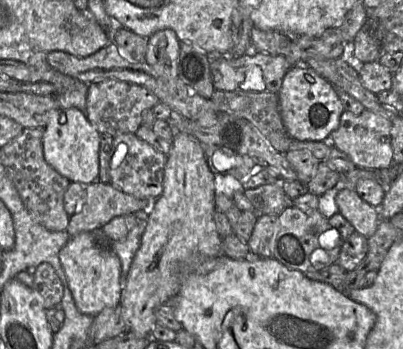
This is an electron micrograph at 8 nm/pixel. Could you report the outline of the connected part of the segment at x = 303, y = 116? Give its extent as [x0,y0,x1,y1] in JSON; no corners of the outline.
[276,66,345,141]

